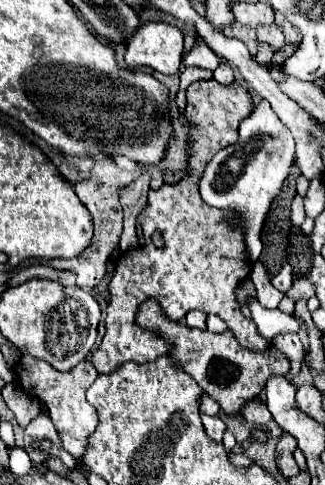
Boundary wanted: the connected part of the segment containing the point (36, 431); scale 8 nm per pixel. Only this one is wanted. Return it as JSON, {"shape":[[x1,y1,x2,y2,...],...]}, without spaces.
{"shape":[[46,411,32,419,24,429,24,449,32,463,44,463,50,457,58,457,68,469,76,469,76,459,62,447,62,439]]}

